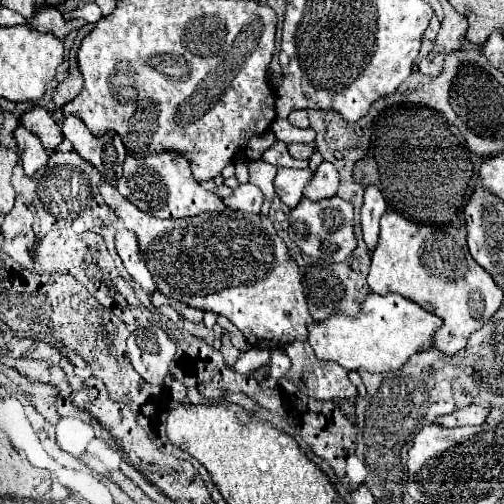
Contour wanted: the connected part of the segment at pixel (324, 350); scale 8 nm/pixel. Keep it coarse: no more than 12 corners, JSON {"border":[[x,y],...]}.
{"border":[[371,293],[359,317],[309,325],[323,361],[399,371],[431,347],[441,317]]}

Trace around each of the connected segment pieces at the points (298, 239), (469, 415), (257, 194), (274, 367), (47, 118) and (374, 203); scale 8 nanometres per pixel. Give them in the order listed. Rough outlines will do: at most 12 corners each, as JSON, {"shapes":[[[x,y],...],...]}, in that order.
{"shapes":[[[303,201],[289,237],[313,259],[343,263],[357,247],[353,205]],[[469,405],[439,417],[445,427],[481,425],[491,407]],[[243,183],[223,201],[231,209],[259,213],[263,191]],[[271,349],[271,377],[283,377],[291,367],[281,349]],[[35,107],[21,117],[49,153],[65,139],[53,111]],[[375,185],[365,189],[361,229],[369,253],[377,245],[387,203]]]}

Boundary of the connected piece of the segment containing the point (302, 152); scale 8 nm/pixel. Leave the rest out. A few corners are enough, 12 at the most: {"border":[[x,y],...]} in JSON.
{"border":[[315,143],[289,145],[297,159],[307,161],[317,151]]}

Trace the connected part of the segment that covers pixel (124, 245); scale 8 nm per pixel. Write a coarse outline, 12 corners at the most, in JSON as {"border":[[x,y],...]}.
{"border":[[119,227],[117,253],[129,275],[151,295],[151,273],[135,233]]}

